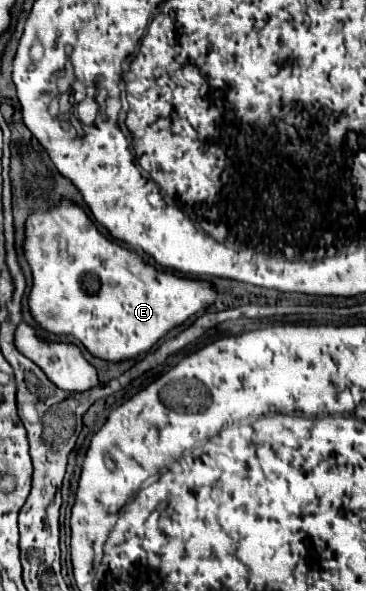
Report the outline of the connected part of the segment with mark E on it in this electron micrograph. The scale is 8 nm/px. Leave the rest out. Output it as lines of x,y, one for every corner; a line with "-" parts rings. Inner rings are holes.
61,202
49,212
31,214
27,220
25,234
25,256
33,272
29,308
39,328
75,338
91,354
103,360
119,362
147,352
171,328
185,322
189,316
207,308
207,304
215,300
215,290
209,282
185,278
175,274
177,271
157,268
145,262
143,258
139,258
137,252
107,240
87,218
87,214
83,210
73,208
71,204

